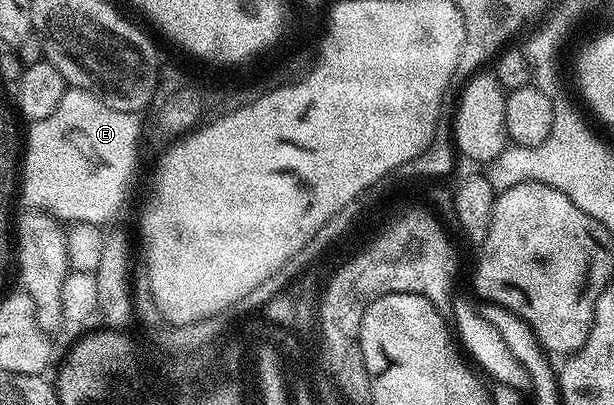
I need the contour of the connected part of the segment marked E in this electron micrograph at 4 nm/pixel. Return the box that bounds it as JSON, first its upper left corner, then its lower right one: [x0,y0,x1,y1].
[21,88,143,226]

